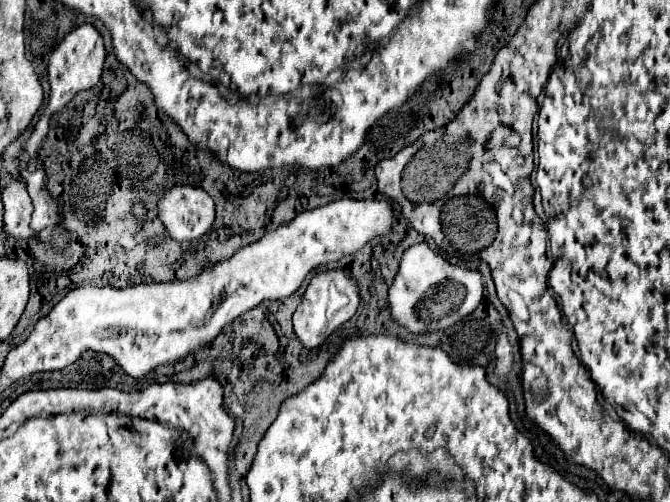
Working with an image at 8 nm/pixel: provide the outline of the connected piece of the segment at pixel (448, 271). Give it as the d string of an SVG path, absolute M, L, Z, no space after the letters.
M427 243L409 247L399 263L399 271L389 287L389 313L397 327L413 335L447 329L473 313L483 297L483 283L479 271L469 271L447 263L447 259L433 251Z

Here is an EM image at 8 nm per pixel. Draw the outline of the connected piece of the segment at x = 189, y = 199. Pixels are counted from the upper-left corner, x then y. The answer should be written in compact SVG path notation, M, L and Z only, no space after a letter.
M175 185L157 203L159 219L173 241L203 237L215 221L213 199L195 185Z

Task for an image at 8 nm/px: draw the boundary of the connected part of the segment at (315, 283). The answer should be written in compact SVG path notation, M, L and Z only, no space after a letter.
M337 269L337 271L325 271L319 273L311 279L301 305L297 307L295 315L293 315L293 331L295 337L299 339L299 343L305 349L317 349L319 345L325 343L325 339L337 331L345 321L349 321L359 305L359 293L357 293L357 285L355 281L345 273L345 269Z

